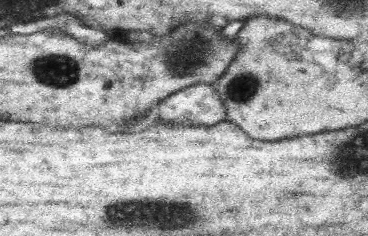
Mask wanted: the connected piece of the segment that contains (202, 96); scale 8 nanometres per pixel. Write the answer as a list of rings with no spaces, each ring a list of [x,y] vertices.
[[[208,83],[179,90],[160,104],[155,123],[214,126],[228,118],[226,105],[219,92]]]

